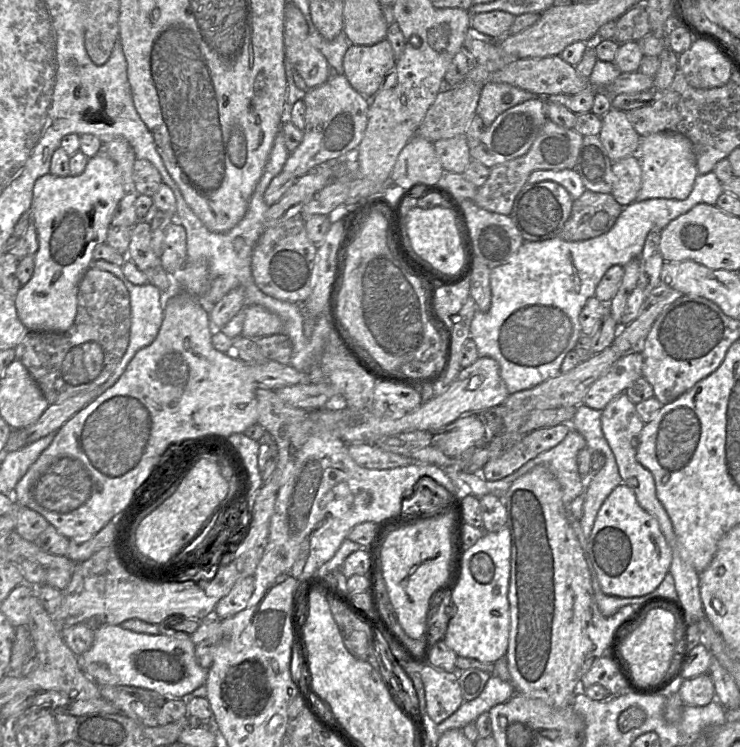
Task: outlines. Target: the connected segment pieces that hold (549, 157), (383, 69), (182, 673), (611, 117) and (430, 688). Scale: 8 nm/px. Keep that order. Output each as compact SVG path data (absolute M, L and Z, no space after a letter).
M547 119L526 154L490 169L488 179L477 188L472 201L486 211L510 216L515 198L528 183L529 175L536 170L574 169L582 142L583 136L574 129L561 127Z
M385 38L373 45L351 44L343 58L343 74L357 92L371 99L395 65L391 43Z
M120 625L94 629L93 644L78 656L78 661L86 675L98 685L135 686L177 699L204 685L208 674L208 669L202 668L196 660L190 636L137 633Z
M611 108L602 116L599 139L612 163L631 155L638 155L641 136L633 128L626 112L622 110Z
M422 665L421 679L425 688L426 711L434 724L450 717L464 702L458 682L459 669L444 671Z

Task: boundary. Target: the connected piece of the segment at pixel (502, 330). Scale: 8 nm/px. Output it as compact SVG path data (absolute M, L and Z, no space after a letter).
M714 171L698 173L693 189L686 199L654 198L634 201L623 207L612 228L601 236L576 242L565 241L560 237L524 242L507 262L490 271L490 309L487 312L477 310L470 325L470 339L474 341L479 357L490 357L497 361L509 394L533 388L557 376L565 356L575 348L578 339L583 335L580 313L587 300L595 296L596 287L606 271L613 265L625 266L632 259L638 258L651 230L663 230L672 220L699 203L716 205L722 192L722 184Z

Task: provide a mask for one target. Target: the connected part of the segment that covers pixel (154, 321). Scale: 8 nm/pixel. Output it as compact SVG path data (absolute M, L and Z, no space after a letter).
M93 259L91 266L114 274L123 281L129 291L131 328L127 350L130 350L131 357L157 337L164 318L165 294L150 283L135 285L126 281L120 273L105 267L104 260Z

